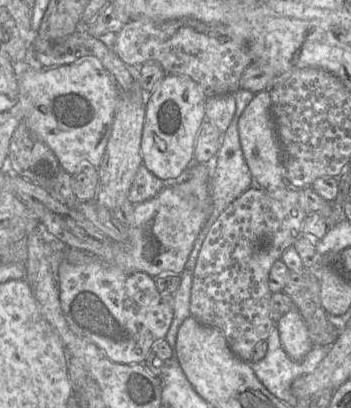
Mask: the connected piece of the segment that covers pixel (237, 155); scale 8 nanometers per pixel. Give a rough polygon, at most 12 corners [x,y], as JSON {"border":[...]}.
{"border":[[240,89],[236,113],[212,165],[211,208],[189,254],[194,270],[209,229],[254,185],[239,136],[240,118],[255,94]]}

